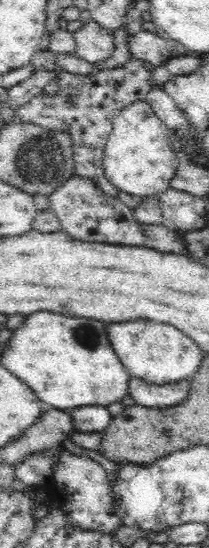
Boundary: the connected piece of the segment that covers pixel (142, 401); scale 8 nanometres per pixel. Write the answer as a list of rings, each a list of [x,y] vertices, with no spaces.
[[[137,377],[127,382],[127,396],[140,408],[154,409],[175,406],[187,398],[189,379],[167,384],[153,384]]]

